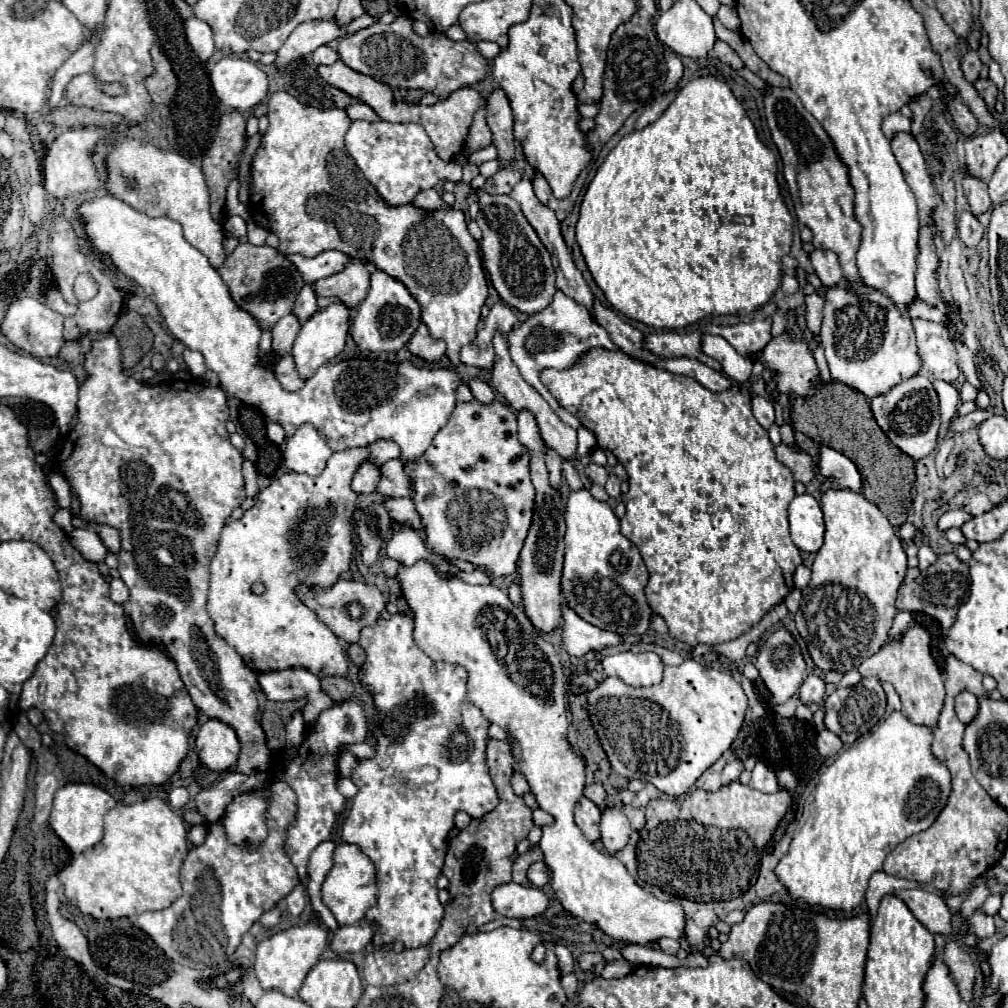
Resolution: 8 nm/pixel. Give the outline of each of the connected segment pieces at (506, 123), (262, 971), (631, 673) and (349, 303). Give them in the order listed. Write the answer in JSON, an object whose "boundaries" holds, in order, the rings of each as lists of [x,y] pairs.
{"boundaries":[[[[496,89],[488,97],[486,121],[494,135],[498,159],[512,161],[514,159],[514,117],[512,117],[510,101],[502,89]]],[[[314,915],[314,919],[310,919],[304,925],[294,925],[260,941],[256,947],[254,971],[262,989],[280,989],[284,995],[294,997],[300,991],[306,973],[316,965],[316,961],[328,947],[328,937],[330,929],[322,923],[318,915]]],[[[612,653],[602,659],[606,677],[618,677],[632,687],[652,687],[662,681],[664,665],[656,653]]],[[[352,261],[344,271],[314,283],[316,295],[338,297],[346,307],[358,307],[370,291],[370,271],[362,261]]]]}

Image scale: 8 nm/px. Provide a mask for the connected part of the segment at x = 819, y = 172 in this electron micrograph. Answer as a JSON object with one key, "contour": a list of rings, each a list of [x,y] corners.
{"contour":[[[772,87],[770,91],[762,91],[762,93],[764,93],[766,123],[782,157],[782,165],[784,165],[782,175],[788,185],[788,193],[794,203],[798,221],[812,229],[814,247],[830,249],[838,255],[840,265],[844,269],[844,277],[852,283],[852,287],[858,293],[872,291],[870,287],[862,285],[858,277],[856,249],[860,243],[860,225],[854,219],[854,211],[852,211],[854,193],[852,187],[848,185],[848,171],[836,157],[828,133],[804,109],[802,101],[796,97],[794,91]]]}

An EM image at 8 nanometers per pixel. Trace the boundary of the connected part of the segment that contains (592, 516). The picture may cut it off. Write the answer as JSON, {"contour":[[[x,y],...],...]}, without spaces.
{"contour":[[[590,489],[572,491],[566,503],[566,553],[562,571],[562,595],[570,609],[584,621],[620,635],[644,635],[652,609],[644,599],[648,581],[638,547],[620,533],[620,521],[606,501],[592,497]]]}

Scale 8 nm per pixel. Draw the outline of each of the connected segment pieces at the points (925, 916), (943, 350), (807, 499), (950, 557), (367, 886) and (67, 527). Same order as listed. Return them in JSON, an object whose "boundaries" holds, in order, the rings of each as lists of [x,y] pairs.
{"boundaries":[[[[902,889],[896,891],[896,895],[908,905],[912,915],[930,931],[930,933],[942,933],[950,935],[950,911],[944,903],[944,899],[936,893],[930,893],[926,889]]],[[[914,319],[912,323],[918,339],[918,355],[922,359],[922,367],[936,379],[954,381],[960,371],[956,365],[956,349],[946,327],[924,319]]],[[[796,495],[788,507],[790,535],[800,551],[816,553],[824,539],[824,519],[818,501],[808,495]]],[[[946,553],[946,555],[940,555],[938,561],[932,567],[928,567],[928,571],[918,575],[914,581],[900,585],[896,607],[912,611],[912,613],[914,611],[928,613],[934,619],[938,619],[944,629],[950,629],[954,619],[956,619],[956,613],[958,613],[960,605],[968,597],[970,597],[970,571],[968,571],[968,563],[960,561],[954,553]]],[[[340,843],[334,851],[334,867],[324,879],[322,885],[322,903],[332,911],[338,925],[354,925],[356,921],[364,919],[368,907],[376,905],[376,869],[372,859],[362,853],[362,849],[354,843]]],[[[58,509],[54,521],[56,521],[56,525],[58,525],[64,533],[70,533],[70,531],[74,529],[74,527],[72,527],[72,521],[70,521],[70,511],[68,511],[68,509]]]]}

